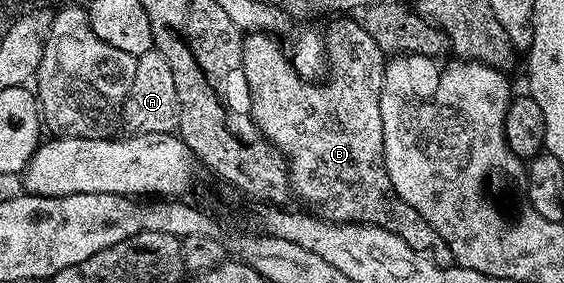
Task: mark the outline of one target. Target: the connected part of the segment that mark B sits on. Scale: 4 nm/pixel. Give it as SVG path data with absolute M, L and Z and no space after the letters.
M338 17L324 31L328 78L325 81L302 79L293 62L282 52L282 47L265 30L247 34L242 40L242 72L246 78L244 87L250 93L250 116L270 145L286 160L290 173L290 189L306 203L311 203L313 214L329 219L332 223L367 223L370 227L388 229L396 233L412 250L441 267L455 266L452 249L392 189L392 181L384 165L382 152L383 125L380 121L380 89L382 74L386 68L384 53L372 37L364 30L361 22L350 17Z

